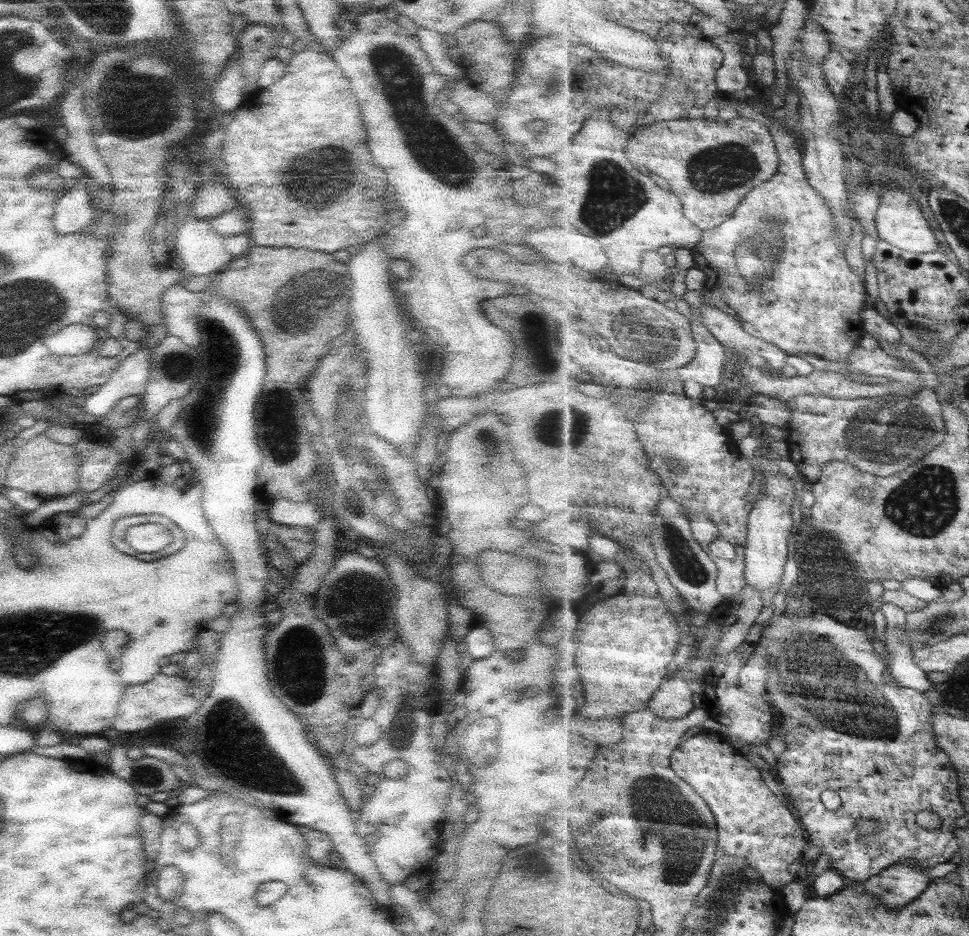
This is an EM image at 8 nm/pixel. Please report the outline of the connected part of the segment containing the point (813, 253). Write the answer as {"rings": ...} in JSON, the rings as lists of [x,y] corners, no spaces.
{"rings":[[[775,119],[771,121],[769,128],[778,149],[778,171],[770,181],[749,192],[729,220],[718,227],[702,231],[699,246],[692,250],[695,267],[707,274],[707,284],[701,292],[702,304],[691,306],[697,354],[687,366],[675,370],[667,369],[666,373],[664,371],[662,375],[666,381],[677,378],[684,382],[694,380],[707,387],[722,384],[726,370],[726,353],[703,322],[704,306],[708,306],[708,310],[716,308],[729,313],[729,316],[741,323],[747,333],[777,345],[789,356],[815,354],[845,367],[849,373],[860,374],[850,368],[848,360],[851,351],[860,346],[866,333],[863,327],[863,310],[867,298],[866,281],[851,269],[846,248],[836,236],[833,213],[824,196],[809,184],[803,152],[798,148],[801,138],[789,127],[781,126]]]}

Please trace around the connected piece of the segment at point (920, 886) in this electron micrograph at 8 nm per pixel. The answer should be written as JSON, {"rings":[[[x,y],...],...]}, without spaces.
{"rings":[[[905,861],[873,876],[864,885],[888,910],[893,911],[918,899],[931,883],[921,865]]]}

